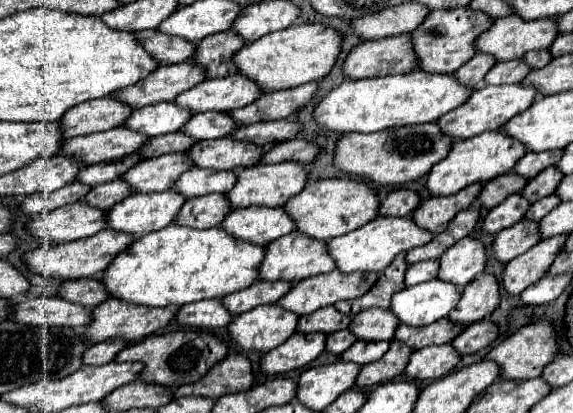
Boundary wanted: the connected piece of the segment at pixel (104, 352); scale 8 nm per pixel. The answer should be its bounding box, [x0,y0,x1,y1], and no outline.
[82,339,126,365]

